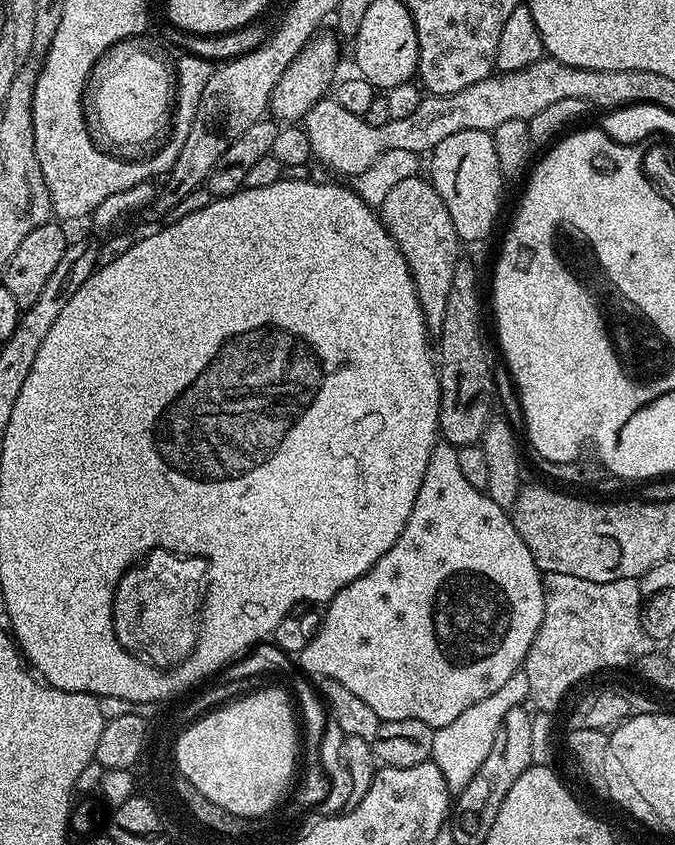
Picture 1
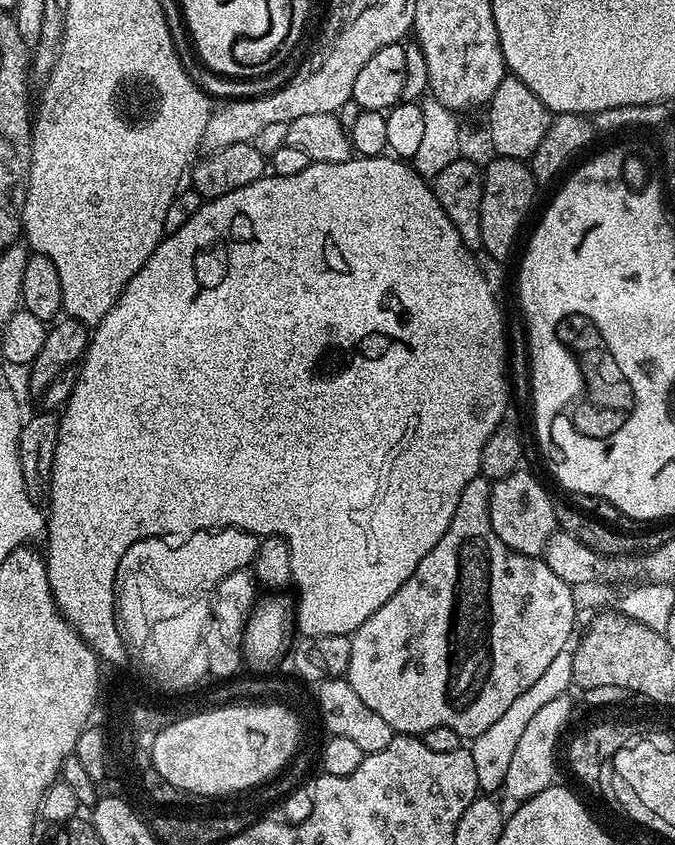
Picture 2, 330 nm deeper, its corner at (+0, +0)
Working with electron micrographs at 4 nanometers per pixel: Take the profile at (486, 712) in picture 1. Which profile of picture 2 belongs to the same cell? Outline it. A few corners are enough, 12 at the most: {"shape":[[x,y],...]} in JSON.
{"shape":[[560,652],[470,751],[481,793],[503,789],[534,714],[569,695],[572,652]]}

